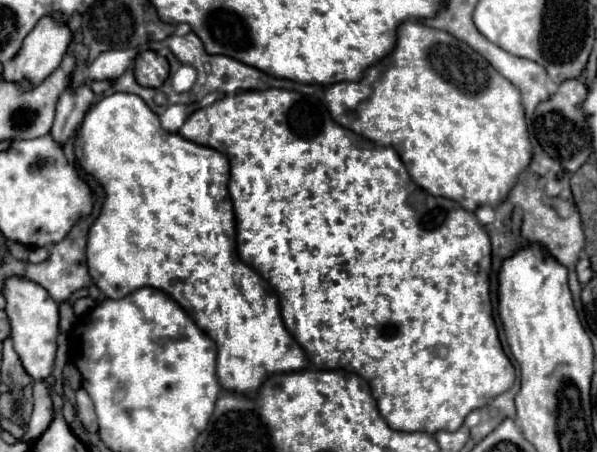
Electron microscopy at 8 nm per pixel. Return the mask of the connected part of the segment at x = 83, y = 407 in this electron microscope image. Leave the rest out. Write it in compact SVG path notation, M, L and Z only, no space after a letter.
M83 388L77 390L77 416L89 432L97 432L97 416L93 410L93 402Z

